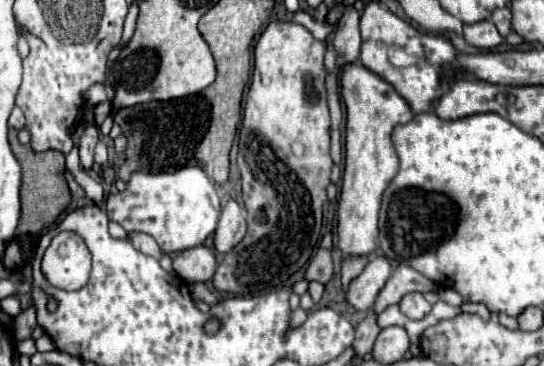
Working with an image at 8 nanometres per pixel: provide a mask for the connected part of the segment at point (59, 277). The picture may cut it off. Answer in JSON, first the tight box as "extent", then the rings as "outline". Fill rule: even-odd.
{"extent":[41,232,91,290],"outline":[[[61,232],[45,250],[41,270],[49,284],[63,290],[79,290],[91,272],[89,248],[75,232]]]}

